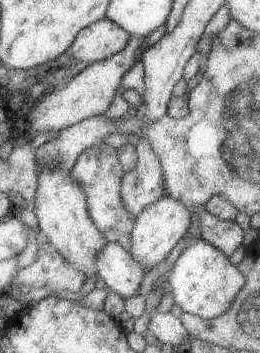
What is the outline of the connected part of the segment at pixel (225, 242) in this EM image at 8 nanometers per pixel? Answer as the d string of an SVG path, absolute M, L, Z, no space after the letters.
M196 208L194 214L200 222L201 239L220 250L224 256L230 257L242 245L243 230L236 222L220 220L200 208Z

